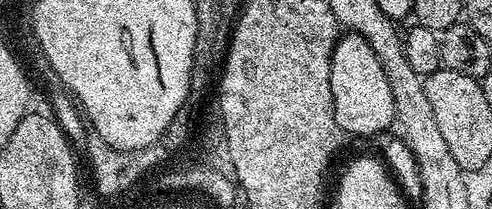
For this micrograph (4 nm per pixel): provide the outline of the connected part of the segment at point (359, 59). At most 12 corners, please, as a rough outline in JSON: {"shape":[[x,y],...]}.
{"shape":[[344,33],[330,61],[341,132],[387,132],[390,81],[370,41]]}

